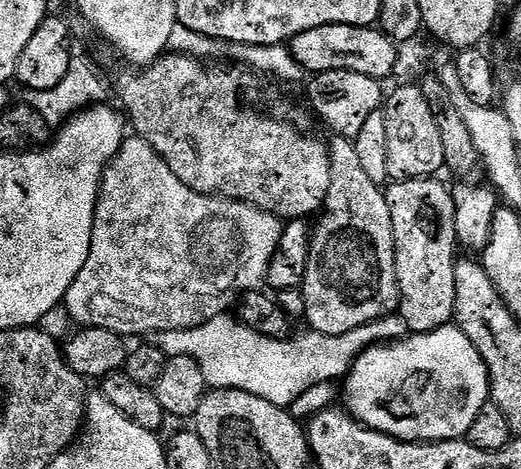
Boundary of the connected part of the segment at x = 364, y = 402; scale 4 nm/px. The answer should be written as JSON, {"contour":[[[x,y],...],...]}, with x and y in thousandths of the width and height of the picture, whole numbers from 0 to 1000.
{"contour":[[[879,693],[818,710],[789,710],[749,736],[722,736],[710,748],[699,748],[674,783],[664,817],[664,874],[704,910],[783,940],[887,938],[900,923],[908,898],[916,898],[927,866],[942,851],[942,800],[935,793],[935,774],[912,742],[910,727]]]}

